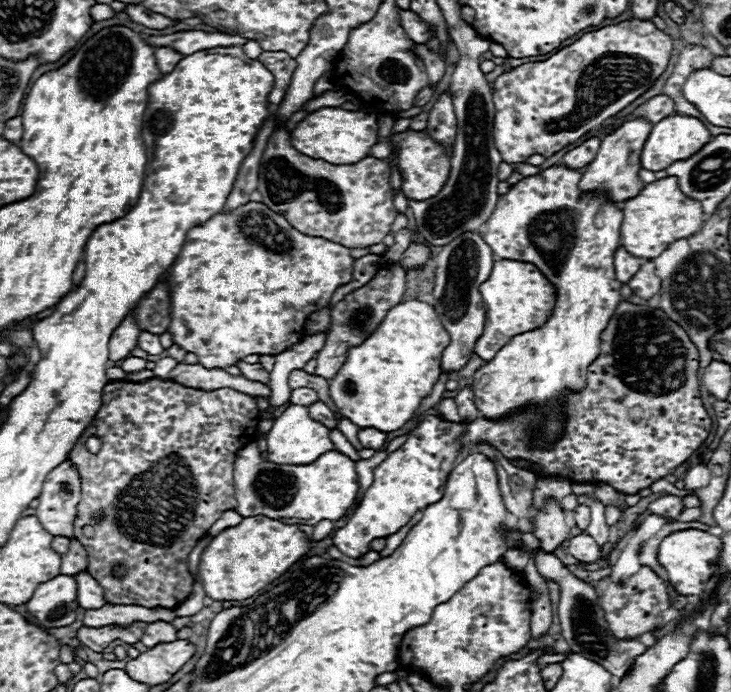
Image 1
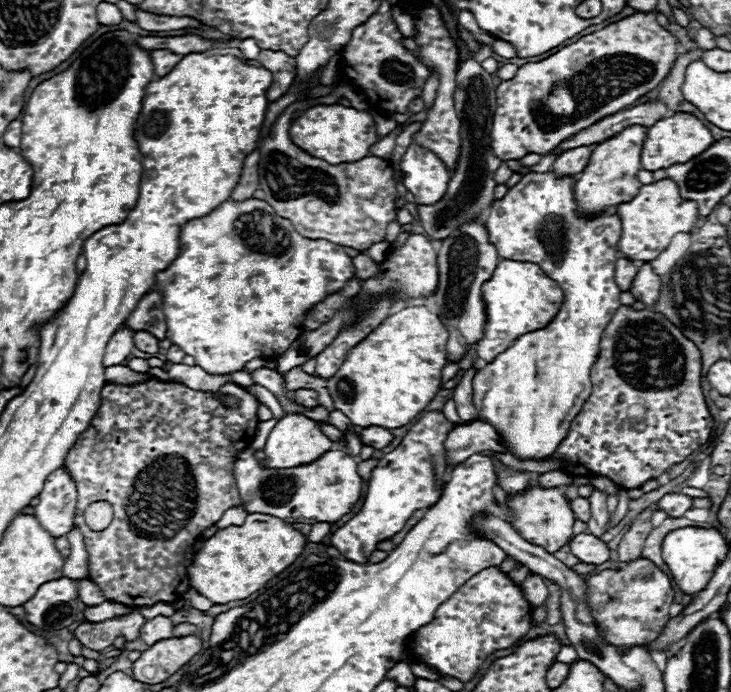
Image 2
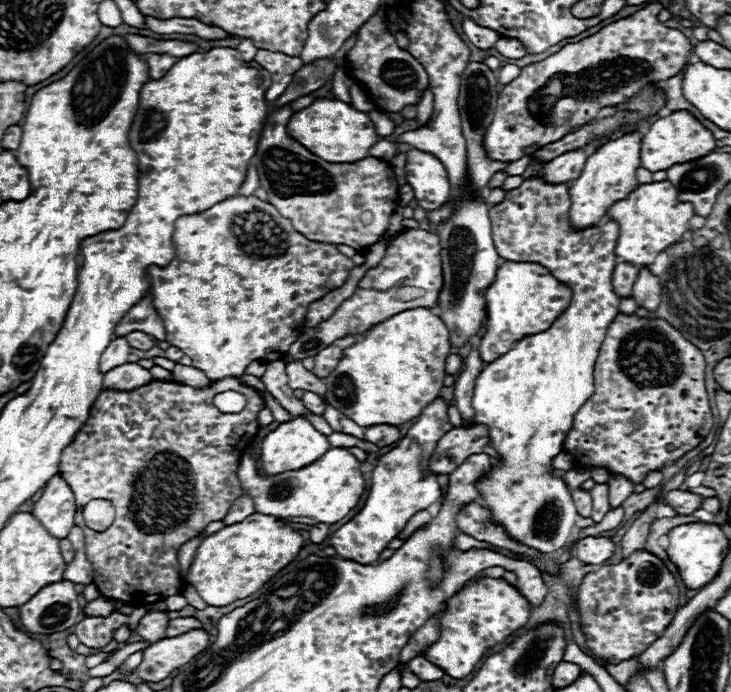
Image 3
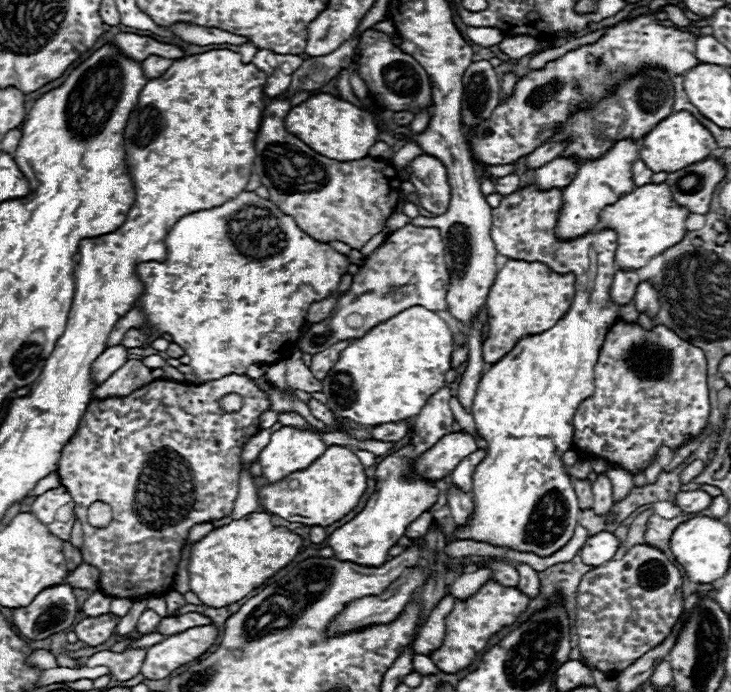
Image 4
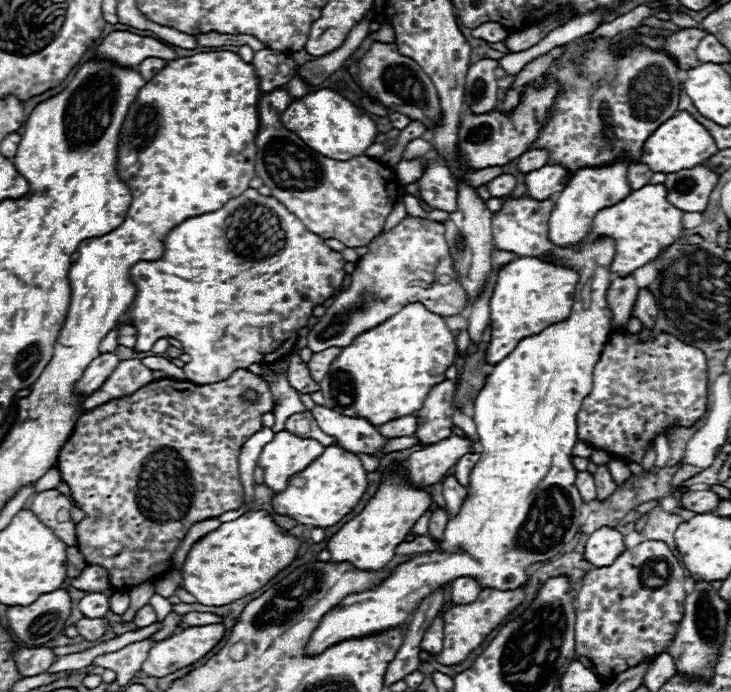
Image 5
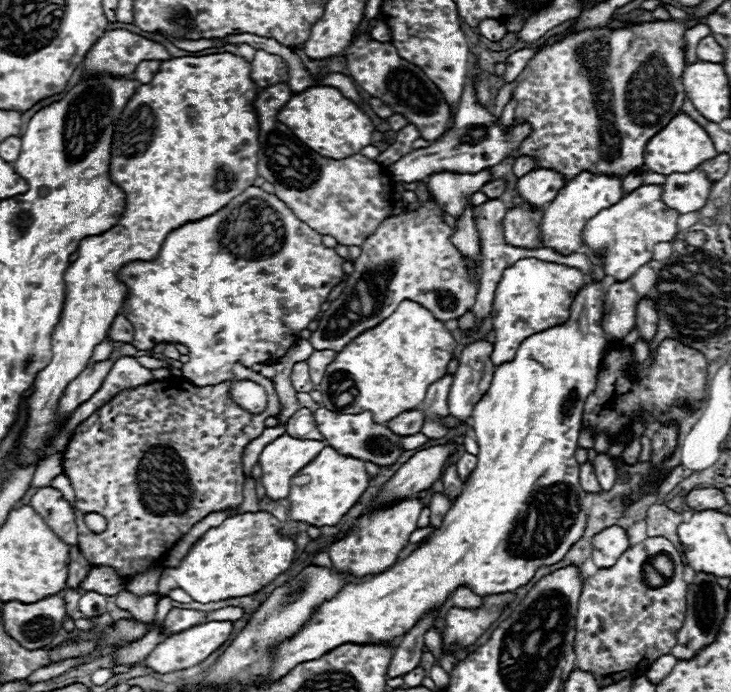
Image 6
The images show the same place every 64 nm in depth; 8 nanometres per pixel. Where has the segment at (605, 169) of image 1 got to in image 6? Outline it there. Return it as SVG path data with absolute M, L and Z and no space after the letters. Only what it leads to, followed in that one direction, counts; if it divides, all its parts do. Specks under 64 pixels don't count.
M578 174L568 182L558 196L544 208L540 232L542 232L542 246L552 248L558 254L574 254L582 246L580 242L580 230L584 230L586 222L596 216L600 210L616 204L624 196L622 192L622 180L618 178L608 178L608 176L596 176L596 174Z

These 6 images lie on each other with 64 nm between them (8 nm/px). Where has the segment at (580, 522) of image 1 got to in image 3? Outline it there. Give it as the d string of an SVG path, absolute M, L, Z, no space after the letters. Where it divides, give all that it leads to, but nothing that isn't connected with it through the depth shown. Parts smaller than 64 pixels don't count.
M576 488L572 490L572 498L576 502L576 510L580 516L590 516L592 512L592 496L588 490L582 490L582 488Z

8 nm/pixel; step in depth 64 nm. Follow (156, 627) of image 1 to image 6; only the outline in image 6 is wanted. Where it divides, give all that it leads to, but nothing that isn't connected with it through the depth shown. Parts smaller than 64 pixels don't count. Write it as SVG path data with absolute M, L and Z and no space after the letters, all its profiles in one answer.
M122 590L116 596L116 604L124 610L128 610L134 618L140 618L144 622L148 622L148 618L156 616L156 596L158 594L148 594L148 596L134 596L132 592Z

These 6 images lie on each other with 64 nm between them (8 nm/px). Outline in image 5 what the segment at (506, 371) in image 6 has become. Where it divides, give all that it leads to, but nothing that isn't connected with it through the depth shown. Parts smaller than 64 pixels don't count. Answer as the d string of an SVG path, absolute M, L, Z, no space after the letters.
M528 196L520 198L520 200L508 200L504 202L502 210L498 214L492 216L492 236L494 236L494 244L500 246L502 250L512 250L520 256L542 256L544 252L554 252L558 258L562 258L564 262L560 266L564 268L574 268L578 274L580 274L580 282L576 286L576 292L574 292L574 304L572 304L572 312L570 316L564 320L564 322L558 322L558 324L552 324L548 326L546 330L542 330L540 334L534 334L534 336L528 336L524 340L518 342L518 346L514 348L514 352L504 358L502 362L498 362L492 370L492 374L488 376L488 382L484 386L484 390L480 390L480 394L476 396L474 400L474 424L476 424L476 434L478 434L478 440L480 440L480 446L482 446L482 452L480 452L480 460L476 462L472 474L470 474L470 484L468 484L468 494L460 506L460 512L456 516L452 516L444 528L444 536L442 540L436 544L438 548L432 550L432 552L422 552L418 556L412 556L410 560L402 562L388 578L384 578L376 588L370 588L370 590L364 590L364 592L354 592L354 594L348 594L338 606L334 606L332 610L328 610L320 624L316 626L316 630L312 632L310 640L308 640L308 646L306 646L306 654L308 656L316 656L320 652L324 652L326 648L330 648L332 644L338 644L342 640L350 640L350 638L364 638L364 636L372 636L372 634L378 634L378 632L384 632L388 628L398 628L398 626L406 626L414 614L414 610L420 606L420 602L430 596L432 592L444 588L446 584L454 582L456 578L474 578L478 582L478 586L484 590L484 588L496 588L496 590L514 590L514 588L520 588L522 584L526 584L526 580L530 578L530 566L536 564L536 562L550 562L552 558L560 556L564 552L564 544L572 542L576 538L576 534L580 532L580 506L574 498L580 498L578 494L578 488L574 486L574 480L576 480L576 468L572 464L572 448L578 440L578 424L576 424L576 414L580 412L582 408L582 400L592 392L592 372L594 372L594 366L596 362L600 360L600 354L604 350L604 344L610 336L610 310L608 310L608 302L606 302L606 292L608 292L608 286L610 286L610 262L612 262L612 254L614 254L614 242L610 238L600 238L600 240L594 240L594 242L586 242L582 246L578 246L576 250L572 248L558 248L554 246L550 240L548 240L548 218L550 218L550 212L554 208L554 198L548 198L544 202L536 202Z

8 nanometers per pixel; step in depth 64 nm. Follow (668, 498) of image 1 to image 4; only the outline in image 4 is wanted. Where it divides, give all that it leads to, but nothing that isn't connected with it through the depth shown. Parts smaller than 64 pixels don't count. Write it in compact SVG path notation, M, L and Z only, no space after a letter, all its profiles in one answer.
M692 490L692 492L680 492L676 496L676 506L684 512L690 512L690 514L698 514L702 510L706 510L710 504L712 504L712 496L704 490Z

